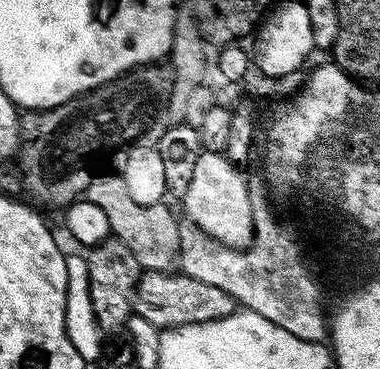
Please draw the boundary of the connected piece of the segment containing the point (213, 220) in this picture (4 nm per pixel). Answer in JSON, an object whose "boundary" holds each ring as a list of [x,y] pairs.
{"boundary":[[[203,153],[196,161],[196,175],[188,183],[188,191],[180,199],[190,216],[190,225],[213,241],[235,249],[248,249],[254,243],[251,188],[238,174],[239,168],[220,153]]]}

